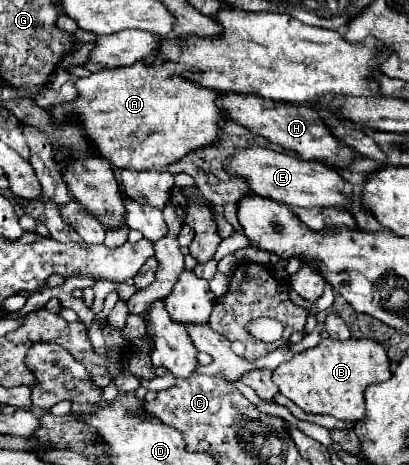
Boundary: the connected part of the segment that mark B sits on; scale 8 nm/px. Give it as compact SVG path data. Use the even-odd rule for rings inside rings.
M322 339L314 349L298 353L292 361L274 369L274 383L280 393L312 415L332 415L342 421L364 419L364 391L372 383L392 377L384 347L372 339Z

